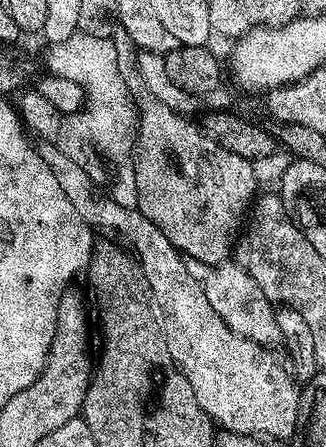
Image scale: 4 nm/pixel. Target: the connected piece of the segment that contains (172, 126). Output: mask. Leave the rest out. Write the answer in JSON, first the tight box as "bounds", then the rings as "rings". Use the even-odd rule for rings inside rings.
{"bounds":[111,27,258,264],"rings":[[[116,27],[111,40],[114,42],[115,53],[118,54],[119,73],[126,82],[126,90],[129,91],[139,117],[130,161],[130,173],[137,186],[135,211],[150,218],[150,222],[154,222],[154,226],[158,226],[158,230],[162,230],[162,234],[166,234],[166,238],[170,238],[174,247],[187,259],[207,264],[225,263],[233,255],[234,245],[258,192],[253,161],[238,154],[230,154],[230,150],[222,150],[222,146],[218,146],[211,135],[203,136],[196,132],[187,115],[170,110],[166,102],[158,102],[158,98],[146,90],[146,82],[142,82],[142,74],[138,70],[137,46],[124,28]]]}

